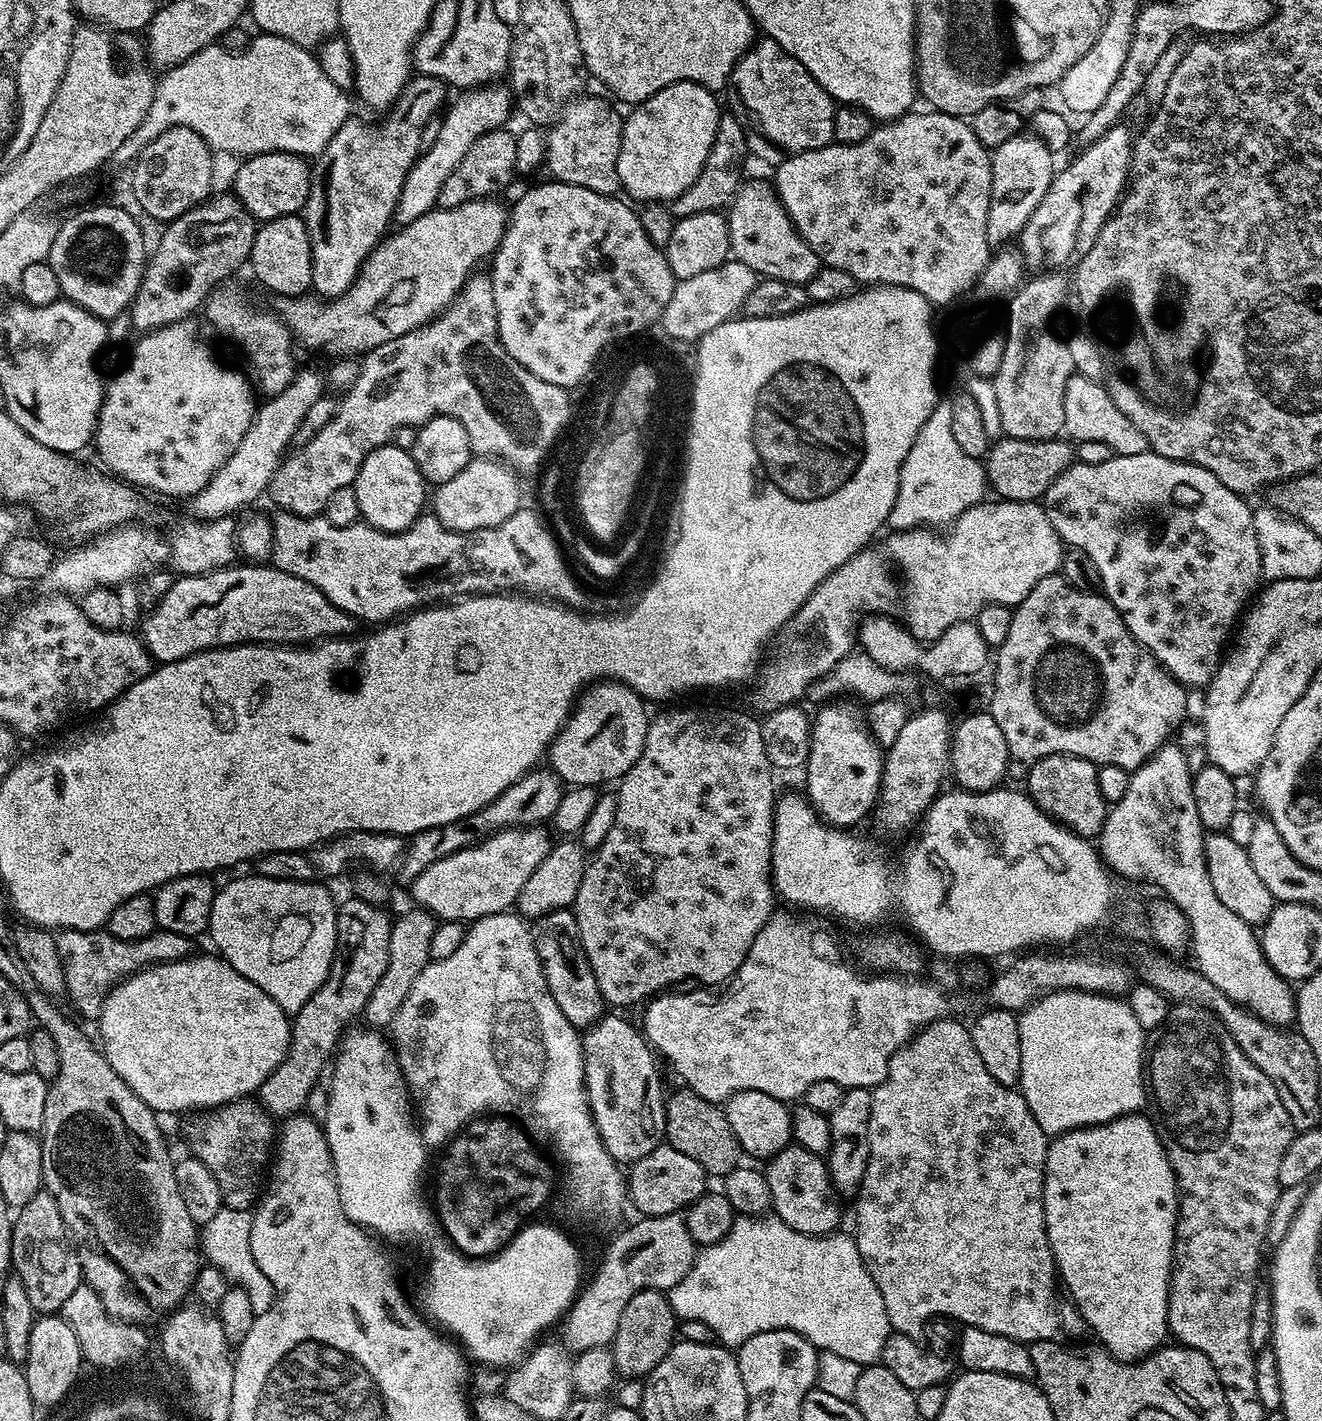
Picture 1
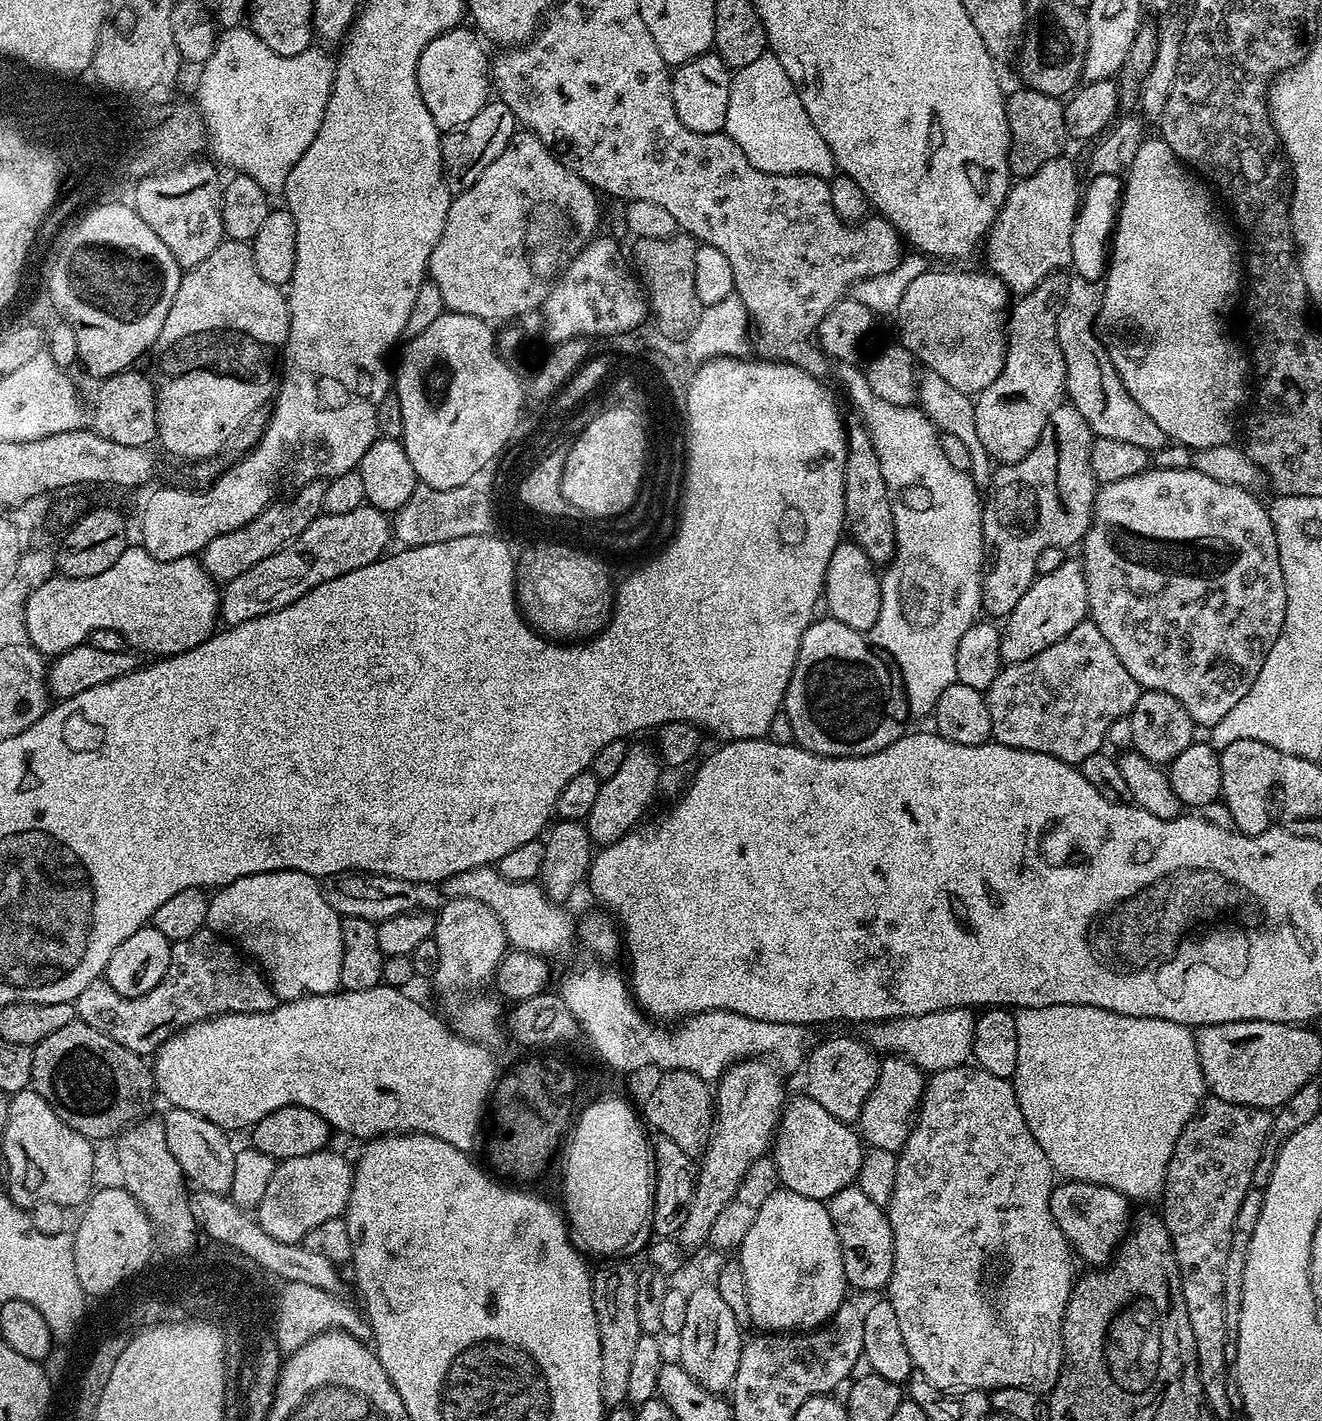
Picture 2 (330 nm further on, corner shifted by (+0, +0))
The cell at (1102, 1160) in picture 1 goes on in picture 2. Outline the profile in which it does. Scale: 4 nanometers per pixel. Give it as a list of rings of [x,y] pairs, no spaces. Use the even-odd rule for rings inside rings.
[[[1077,1180],[1057,1183],[1050,1194],[1050,1210],[1054,1214],[1054,1222],[1058,1222],[1071,1251],[1079,1259],[1081,1256],[1088,1266],[1104,1266],[1111,1261],[1130,1228],[1128,1207],[1128,1197],[1118,1190]]]

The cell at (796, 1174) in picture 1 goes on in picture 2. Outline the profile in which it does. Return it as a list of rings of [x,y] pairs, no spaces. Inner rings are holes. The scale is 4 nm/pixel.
[[[855,1186],[838,1190],[838,1194],[827,1200],[826,1207],[842,1246],[842,1270],[846,1270],[849,1289],[856,1291],[857,1288],[860,1292],[887,1289],[894,1270],[894,1234],[890,1230],[887,1211],[870,1202],[870,1198]]]

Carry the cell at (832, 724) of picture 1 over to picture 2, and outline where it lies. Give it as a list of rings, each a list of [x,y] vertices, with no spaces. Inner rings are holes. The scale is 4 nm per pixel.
[[[831,618],[820,619],[813,619],[806,634],[802,634],[796,665],[784,695],[782,710],[790,718],[790,726],[794,726],[795,743],[819,756],[834,758],[869,756],[878,750],[886,750],[886,746],[905,735],[904,723],[910,720],[903,687],[894,676],[892,681],[889,665],[877,655],[865,633],[855,632],[850,626]]]

